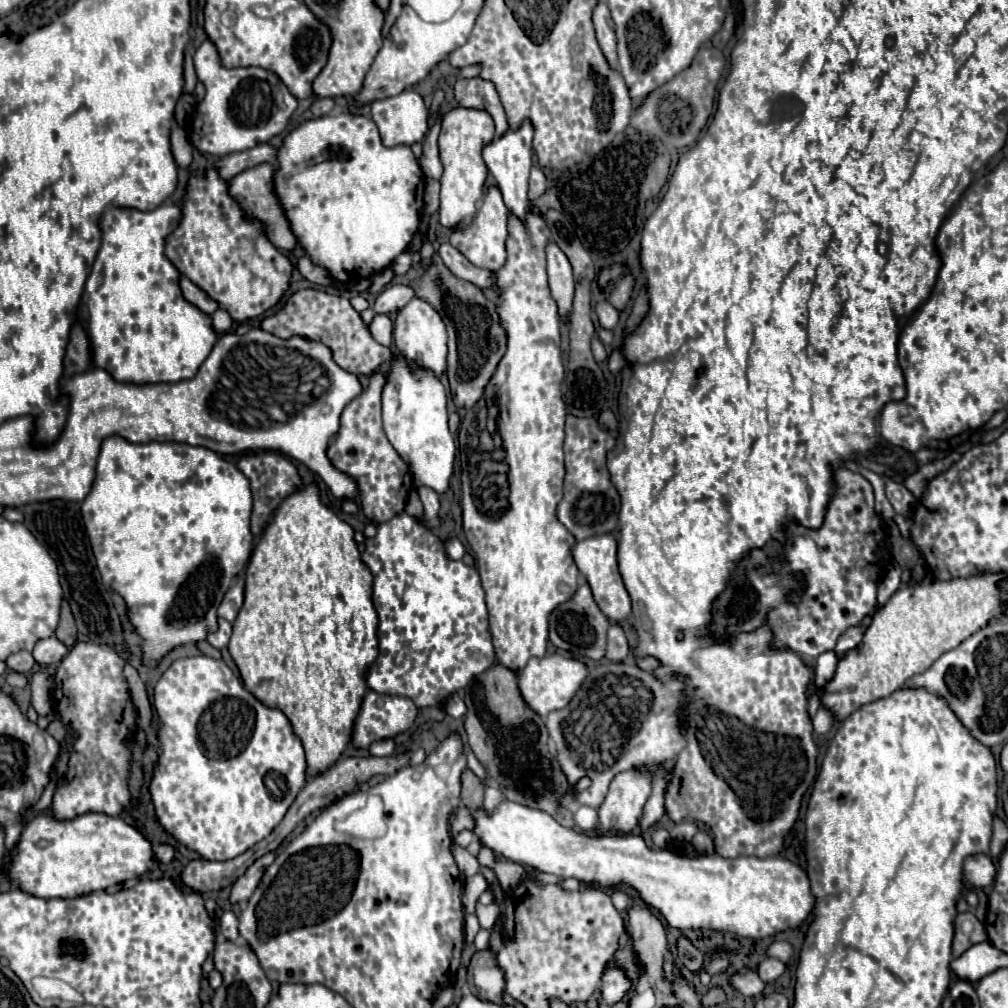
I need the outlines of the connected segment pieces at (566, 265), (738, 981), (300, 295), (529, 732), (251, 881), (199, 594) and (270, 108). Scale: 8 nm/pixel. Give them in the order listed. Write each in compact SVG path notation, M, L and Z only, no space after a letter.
M548 241L548 245L546 245L546 259L548 259L550 293L558 303L560 317L564 319L572 307L572 297L574 297L572 267L570 267L570 261L564 255L564 251L554 241Z
M756 969L736 972L729 977L730 984L737 992L748 997L757 997L764 991L764 983L760 981Z
M302 289L302 291L296 291L286 301L282 311L278 311L272 317L266 317L262 321L262 329L270 331L282 339L300 335L300 337L308 337L314 341L322 341L324 345L328 345L334 351L334 359L342 369L352 371L356 375L372 375L374 371L378 371L392 359L392 349L380 345L370 335L370 331L364 327L360 315L356 315L356 313L358 311L354 311L348 297L330 295L330 293L318 291L318 289Z
M500 665L490 667L480 679L474 679L466 687L464 703L468 707L466 741L502 795L508 801L546 811L562 825L572 825L572 813L564 805L562 793L552 787L554 757L548 745L546 725L540 715L520 699L516 673Z
M268 853L268 855L260 857L260 859L256 859L256 863L254 863L252 867L248 867L248 871L246 871L246 873L232 885L232 891L230 891L230 903L246 901L246 899L254 893L256 885L260 883L260 879L262 879L266 867L272 863L272 859L274 859L274 853Z
M116 435L104 439L92 491L82 503L82 519L102 583L126 601L128 621L142 637L140 659L144 667L156 669L176 647L206 641L208 633L218 631L218 607L232 579L246 567L254 547L250 513L250 481L218 453L176 442L134 444Z
M204 41L196 49L194 67L198 79L206 87L206 95L196 107L188 133L198 151L224 157L228 153L246 151L266 143L286 129L298 101L288 93L284 83L274 73L260 67L226 69L220 65L216 47L212 47L210 41Z

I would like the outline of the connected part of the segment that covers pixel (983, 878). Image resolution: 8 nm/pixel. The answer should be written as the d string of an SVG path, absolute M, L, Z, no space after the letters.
M972 855L964 861L964 877L974 887L984 889L984 887L992 885L992 881L996 877L996 867L988 855Z

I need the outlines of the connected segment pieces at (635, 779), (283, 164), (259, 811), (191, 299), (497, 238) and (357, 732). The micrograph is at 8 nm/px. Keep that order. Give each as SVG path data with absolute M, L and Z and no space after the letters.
M624 771L610 783L610 791L598 809L602 829L608 833L630 833L652 791L650 771Z
M342 113L302 123L284 139L278 151L276 195L284 211L288 211L288 219L292 219L292 231L300 235L300 245L316 265L330 271L332 279L358 283L384 271L406 251L424 209L424 175L408 145L384 147L372 119Z
M204 655L178 659L170 665L170 669L160 677L158 685L154 687L154 711L158 715L158 741L160 741L162 753L158 757L154 777L150 781L148 789L150 789L152 805L154 805L154 811L156 811L156 819L166 829L166 833L170 833L176 841L180 841L190 851L196 851L202 859L208 859L208 861L234 859L234 857L242 855L244 851L248 851L252 845L260 843L264 837L268 837L272 833L272 829L284 819L286 811L294 803L300 789L306 785L306 767L308 765L306 765L304 747L302 747L302 741L296 737L288 717L280 709L266 707L260 699L256 699L242 685L242 681L232 673L232 669L224 661L210 659L210 657L204 657Z
M180 277L180 289L182 289L184 299L186 299L188 303L196 305L202 313L212 315L212 313L218 309L218 303L216 303L216 301L212 301L204 291L200 291L200 289L190 281L190 279Z
M490 187L484 195L484 203L478 209L478 213L474 215L472 223L464 229L454 229L450 243L468 257L470 263L474 263L476 267L484 267L490 271L498 271L504 267L506 263L506 239L508 239L508 209L502 201L502 195L496 187Z
M370 689L354 721L350 743L354 749L368 749L378 739L392 739L410 729L416 715L418 707L410 699L380 695Z

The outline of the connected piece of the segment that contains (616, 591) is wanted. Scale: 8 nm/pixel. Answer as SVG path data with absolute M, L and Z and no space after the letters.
M594 535L584 541L578 541L572 555L574 555L574 561L576 561L580 573L586 577L586 581L590 581L590 589L592 589L592 595L594 595L600 611L604 611L604 615L616 623L626 619L630 615L630 597L628 597L628 591L626 591L624 583L620 581L620 573L618 573L616 537L614 535Z

